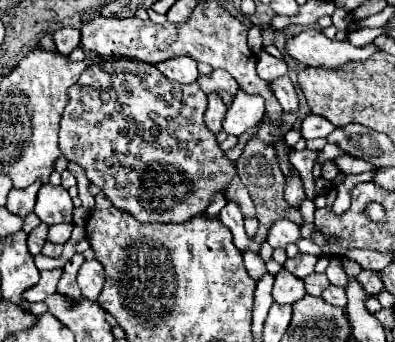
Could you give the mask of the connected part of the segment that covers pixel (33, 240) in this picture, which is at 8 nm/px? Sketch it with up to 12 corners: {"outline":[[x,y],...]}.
{"outline":[[38,225],[28,235],[28,249],[38,255],[48,233],[48,225]]}

